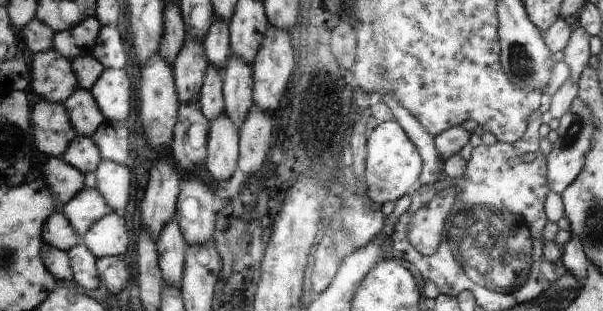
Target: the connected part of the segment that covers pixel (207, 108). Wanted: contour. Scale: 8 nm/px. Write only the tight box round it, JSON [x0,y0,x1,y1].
[199,67,225,123]

